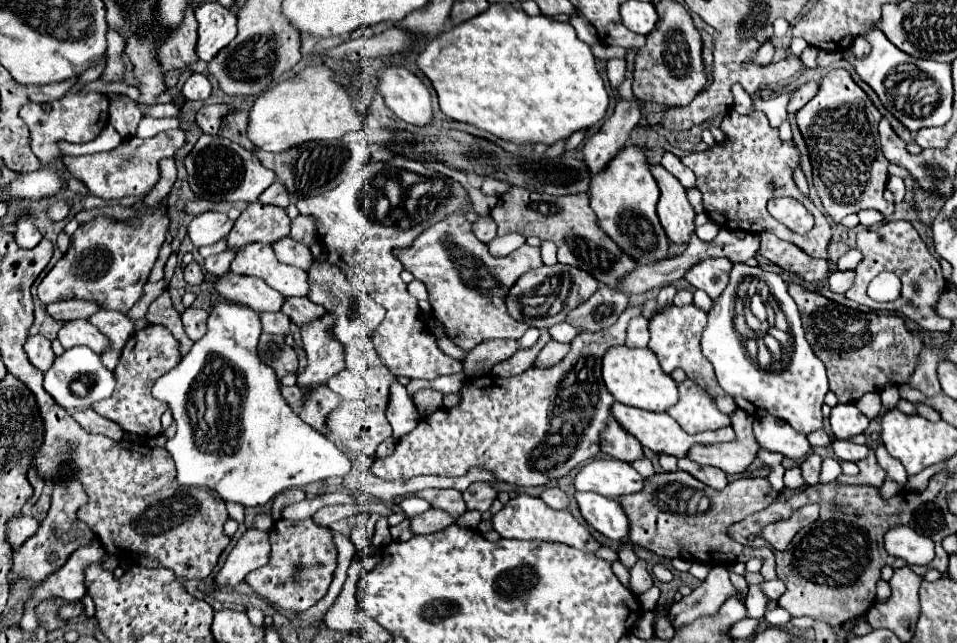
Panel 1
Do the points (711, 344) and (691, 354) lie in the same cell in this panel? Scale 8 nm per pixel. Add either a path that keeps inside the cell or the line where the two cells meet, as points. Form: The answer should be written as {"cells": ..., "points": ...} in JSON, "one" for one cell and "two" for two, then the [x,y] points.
{"cells":"two","points":[[708,314],[707,326],[702,332],[700,346],[703,355],[713,366],[714,376],[716,376],[718,384],[725,393],[731,396]]}

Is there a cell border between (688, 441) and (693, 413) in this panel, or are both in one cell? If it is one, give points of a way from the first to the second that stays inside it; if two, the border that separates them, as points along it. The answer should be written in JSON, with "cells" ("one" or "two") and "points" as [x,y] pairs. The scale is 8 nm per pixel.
{"cells":"two","points":[[668,412],[679,423],[681,429],[691,435],[704,433],[705,431],[716,431],[717,429],[731,426]]}

